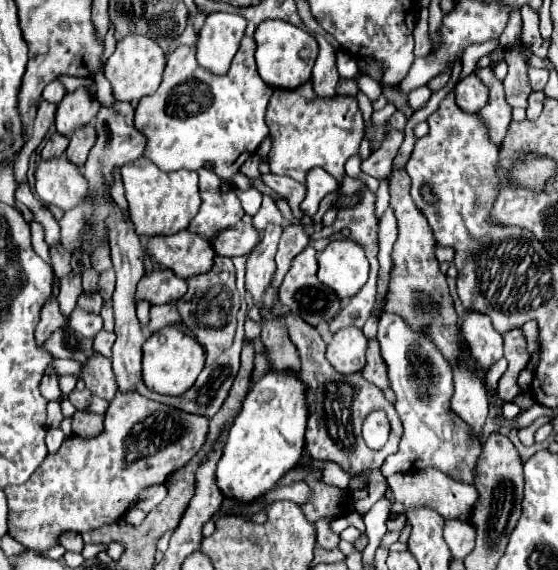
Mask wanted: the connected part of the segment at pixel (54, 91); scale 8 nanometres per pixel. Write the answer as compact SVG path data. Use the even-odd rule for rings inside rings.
M55 80L44 88L42 98L57 105L66 94L67 91L63 84Z

